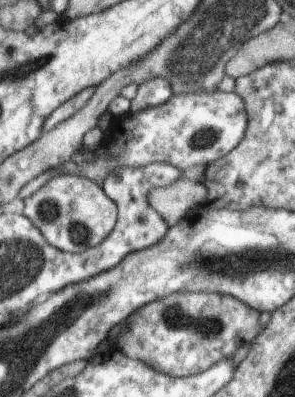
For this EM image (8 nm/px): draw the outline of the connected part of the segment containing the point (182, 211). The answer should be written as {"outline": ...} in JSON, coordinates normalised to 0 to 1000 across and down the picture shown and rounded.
{"outline":[[[614,446],[569,471],[525,474],[505,489],[505,511],[519,526],[576,559],[651,542],[698,521],[702,476],[688,458]]]}

